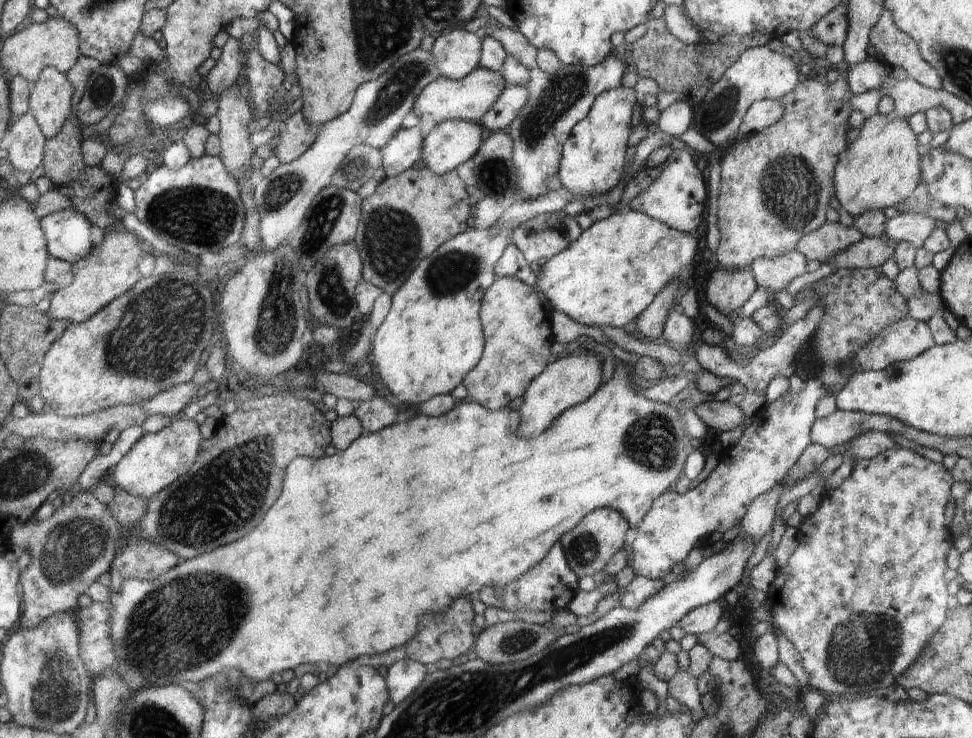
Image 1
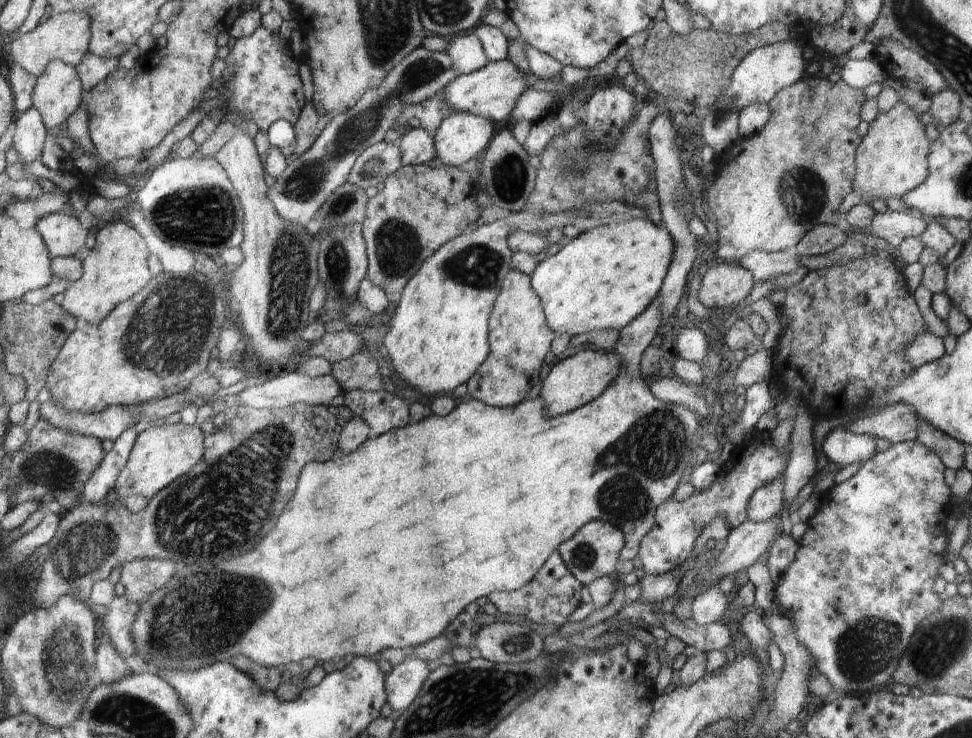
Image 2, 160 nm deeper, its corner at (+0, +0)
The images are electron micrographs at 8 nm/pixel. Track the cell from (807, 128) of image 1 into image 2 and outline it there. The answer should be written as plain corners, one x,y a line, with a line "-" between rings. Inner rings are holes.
824,75
804,76
798,82
786,85
777,95
769,102
772,114
764,125
764,128
759,133
754,133
749,137
739,137
738,140
730,148
728,152
722,156
720,160
720,170
718,177
712,185
709,186
709,191
705,195
705,206
711,219
716,224
718,234
718,242
716,254
720,260
739,262
739,260
747,253
753,250
778,252
778,251
793,251
802,237
814,228
816,225
841,225
840,218
842,214
839,212
839,206
842,204
844,197
850,194
853,190
853,180
855,177
855,152
860,144
861,137
858,135
856,128
861,122
861,108
865,101
865,94
862,89
850,88
843,80
833,83

